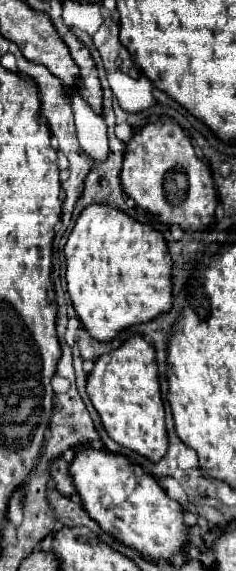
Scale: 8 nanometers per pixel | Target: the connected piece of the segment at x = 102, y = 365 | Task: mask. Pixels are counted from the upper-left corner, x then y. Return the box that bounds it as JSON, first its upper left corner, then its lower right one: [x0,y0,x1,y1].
[87,336,167,462]

